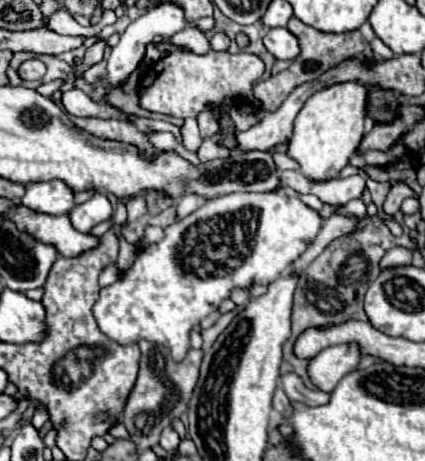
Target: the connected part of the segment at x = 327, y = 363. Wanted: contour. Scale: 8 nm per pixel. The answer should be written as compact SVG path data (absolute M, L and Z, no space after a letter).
M355 344L329 346L309 360L307 374L313 386L323 392L331 392L345 374L355 370L359 360L361 354L357 352Z

